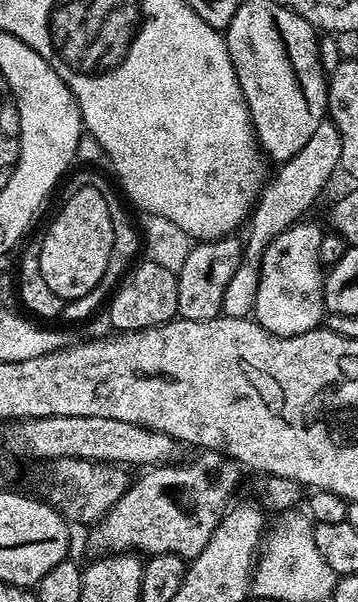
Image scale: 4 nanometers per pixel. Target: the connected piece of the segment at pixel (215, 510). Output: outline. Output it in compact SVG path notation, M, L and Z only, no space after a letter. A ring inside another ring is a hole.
M201 450L196 453L194 460L186 464L182 462L170 462L160 466L150 467L141 476L141 481L130 483L123 498L119 500L113 509L102 519L98 520L93 532L93 544L101 554L144 554L146 557L159 554L175 554L185 561L195 559L211 542L211 534L219 526L221 517L230 507L229 499L237 488L237 483L243 475L242 469L236 460L229 459L221 452Z

